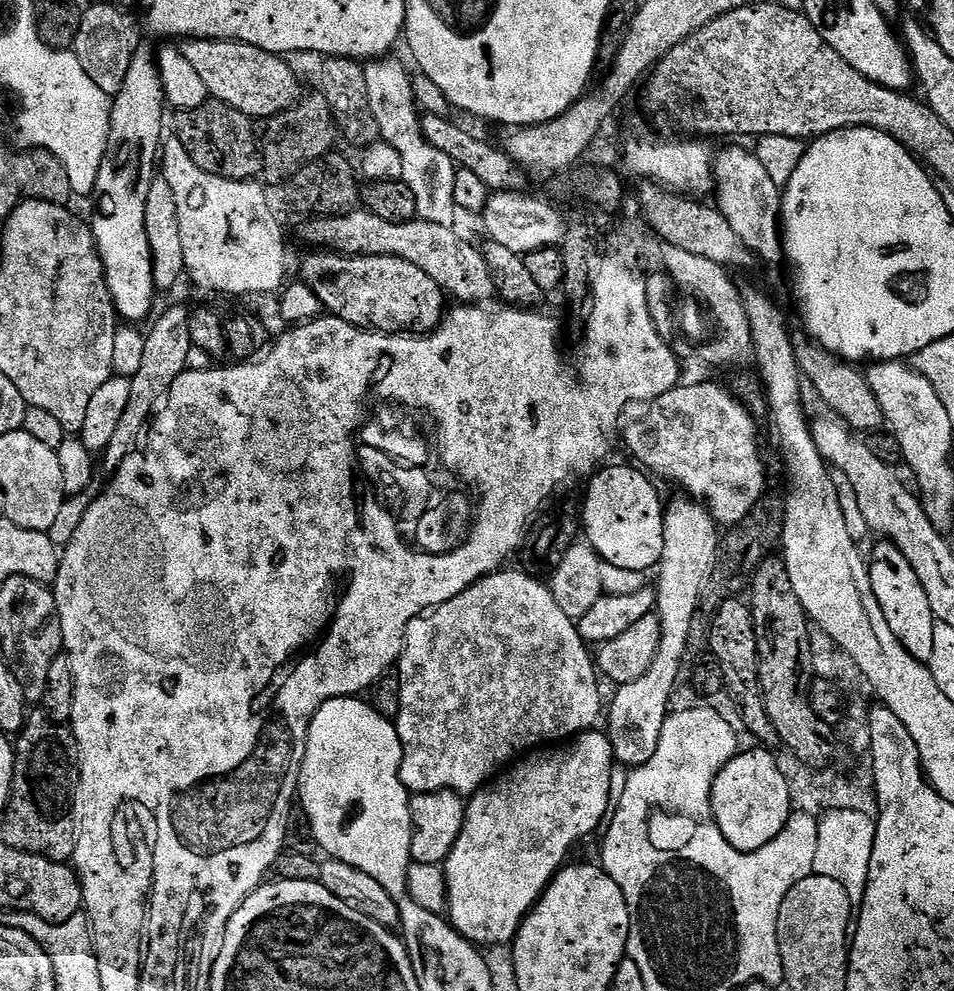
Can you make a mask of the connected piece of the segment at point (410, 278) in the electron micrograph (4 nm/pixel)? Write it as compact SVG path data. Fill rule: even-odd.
M316 250L304 260L303 283L312 288L322 304L340 320L365 330L389 334L415 330L427 334L440 327L445 315L446 292L426 270L402 257L341 256Z

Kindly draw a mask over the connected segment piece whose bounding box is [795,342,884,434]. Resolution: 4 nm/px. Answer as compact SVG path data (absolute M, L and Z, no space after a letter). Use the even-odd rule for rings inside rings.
M807 343L795 345L796 366L802 373L803 379L807 383L809 380L816 387L817 394L833 408L831 411L849 428L860 434L875 433L879 429L876 427L884 424L884 415L878 406L878 398L874 398L874 390L870 390L867 375L861 369L859 372L856 369L859 367L853 366L849 361L842 360L839 356L828 352L821 344Z

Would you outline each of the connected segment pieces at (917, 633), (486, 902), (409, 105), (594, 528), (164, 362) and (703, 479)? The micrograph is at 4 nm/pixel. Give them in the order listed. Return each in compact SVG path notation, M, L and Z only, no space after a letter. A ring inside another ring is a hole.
M880 542L880 545L870 552L870 563L868 564L870 582L874 590L874 598L878 598L878 606L898 642L916 660L928 662L934 650L934 632L938 623L932 615L930 598L926 596L926 590L913 570L906 554L900 551L891 542Z
M607 731L582 732L563 746L537 751L525 760L528 760L525 764L517 763L509 767L503 775L493 779L467 801L464 829L442 865L446 904L452 907L450 923L457 930L466 930L468 939L477 946L511 945L525 916L532 911L556 873L565 867L569 859L568 851L583 836L590 835L600 823L603 825L609 815L614 757L612 740Z
M387 56L369 61L364 69L366 74L366 88L368 97L370 98L370 110L374 114L375 121L378 122L378 128L381 139L388 143L402 156L403 162L403 183L411 190L415 196L415 217L434 223L442 223L446 225L455 225L457 222L458 207L455 202L455 178L458 171L456 163L438 150L427 141L422 133L422 125L420 112L417 112L413 102L414 88L412 82L406 72L405 66L398 60L393 61L393 57Z
M604 466L591 477L592 485L588 488L588 497L584 500L584 516L582 515L582 532L587 543L592 545L605 565L621 568L624 572L647 573L648 568L655 569L662 555L662 504L656 488L647 480L639 467L608 468Z
M176 306L166 311L155 322L149 334L147 332L145 335L140 370L131 377L130 403L126 413L122 414L121 421L118 422L117 431L111 438L109 446L102 454L104 468L108 474L114 474L126 458L141 449L147 437L152 413L163 403L169 389L181 373L187 371L188 353L194 347L190 332L190 317L188 308Z
M681 383L679 386L670 389L666 394L662 394L651 405L652 413L637 426L636 432L632 432L628 436L628 444L632 447L632 452L641 460L639 463L643 465L649 473L657 472L664 480L673 480L680 488L685 488L687 495L697 502L703 502L708 513L715 518L717 525L731 526L742 522L750 510L758 500L766 492L764 487L764 456L760 453L760 436L756 433L756 425L758 420L753 416L747 407L729 389L724 389L720 384L687 384Z

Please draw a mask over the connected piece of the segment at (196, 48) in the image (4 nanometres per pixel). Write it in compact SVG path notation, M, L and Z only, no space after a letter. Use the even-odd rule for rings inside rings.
M185 39L179 45L181 54L198 70L213 101L229 103L244 112L258 112L262 117L275 114L276 108L290 106L299 86L292 77L295 67L287 64L283 55L267 52L237 40L194 40Z

